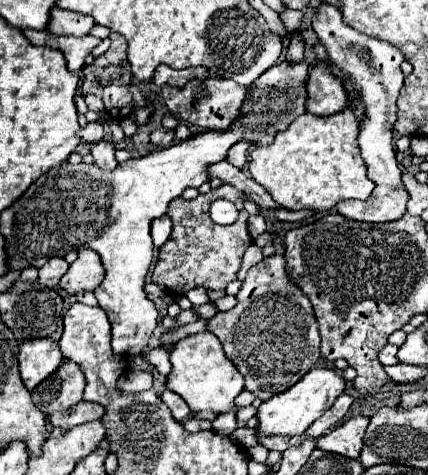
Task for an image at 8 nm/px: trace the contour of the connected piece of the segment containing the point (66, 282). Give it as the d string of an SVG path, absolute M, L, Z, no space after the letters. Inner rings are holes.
M80 249L78 259L70 265L66 275L60 279L60 287L68 293L92 291L104 279L104 267L100 255L92 249Z

